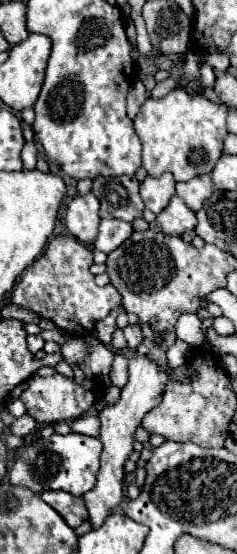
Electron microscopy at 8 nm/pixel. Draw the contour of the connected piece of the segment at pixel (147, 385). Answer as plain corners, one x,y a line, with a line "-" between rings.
136,356
130,360
128,366
128,384
122,388
120,400
112,406
106,406
100,412
100,420
102,420
102,430
100,430
100,442
104,444
102,448
102,466
100,466
100,474
98,474
98,482
96,486
82,494
82,500
90,512
90,522
92,526
100,526
104,522
104,518
110,514
110,510
114,506
120,504
122,496
124,496
124,462
128,460
130,452
132,452
132,444
134,444
134,432
140,426
142,418
146,416
146,412
150,412
154,406
160,404
166,382
168,382
168,372
162,370
150,356

